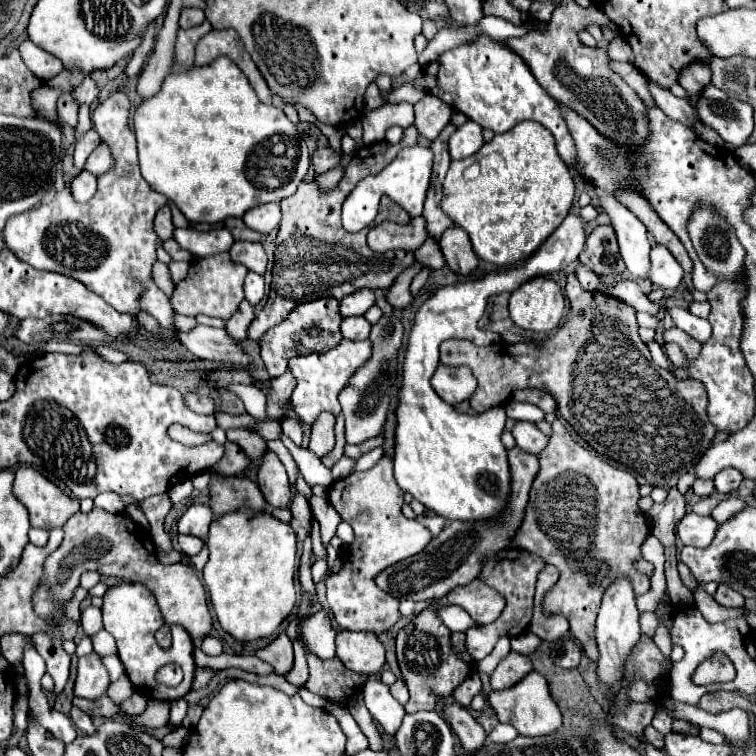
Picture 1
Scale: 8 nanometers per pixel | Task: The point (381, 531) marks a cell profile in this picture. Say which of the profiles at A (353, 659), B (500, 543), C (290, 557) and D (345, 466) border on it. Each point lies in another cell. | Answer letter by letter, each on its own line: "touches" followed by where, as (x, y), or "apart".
A: touches (362, 630)
B: touches (393, 564)
C: apart
D: touches (345, 476)

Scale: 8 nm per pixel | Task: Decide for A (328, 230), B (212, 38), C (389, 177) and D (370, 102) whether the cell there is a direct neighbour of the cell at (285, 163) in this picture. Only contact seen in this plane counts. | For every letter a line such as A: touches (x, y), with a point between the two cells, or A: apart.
A: touches (292, 193)
B: touches (239, 69)
C: apart
D: apart

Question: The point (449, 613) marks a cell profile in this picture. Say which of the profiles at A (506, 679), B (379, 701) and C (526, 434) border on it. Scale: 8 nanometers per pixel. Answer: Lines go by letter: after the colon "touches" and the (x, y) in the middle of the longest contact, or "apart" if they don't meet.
A: apart
B: apart
C: apart

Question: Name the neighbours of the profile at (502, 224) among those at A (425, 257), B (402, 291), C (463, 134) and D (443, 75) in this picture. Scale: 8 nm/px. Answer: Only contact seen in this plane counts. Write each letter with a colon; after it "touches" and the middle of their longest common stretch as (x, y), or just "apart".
A: touches (441, 253)
B: apart
C: touches (472, 155)
D: touches (550, 134)

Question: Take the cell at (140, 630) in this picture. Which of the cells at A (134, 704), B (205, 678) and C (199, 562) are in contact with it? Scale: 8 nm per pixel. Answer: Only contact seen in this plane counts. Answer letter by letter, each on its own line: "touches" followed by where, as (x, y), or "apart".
A: touches (142, 694)
B: touches (193, 677)
C: apart

